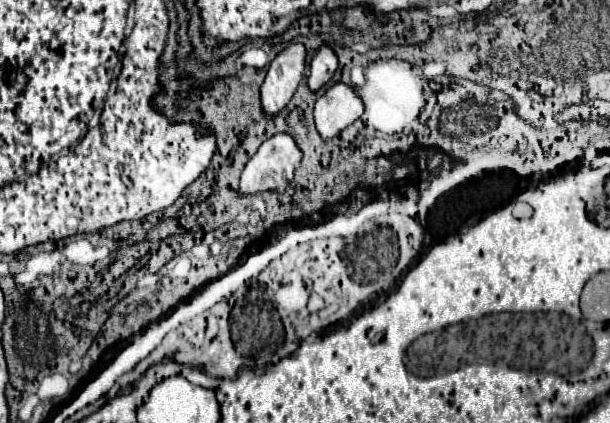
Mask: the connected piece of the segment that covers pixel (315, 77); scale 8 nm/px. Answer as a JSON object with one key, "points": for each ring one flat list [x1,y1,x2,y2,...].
{"points":[[323,44,309,64,309,78,307,78,309,88,317,92,323,84,331,80,335,70,337,70,337,56,329,44]]}

